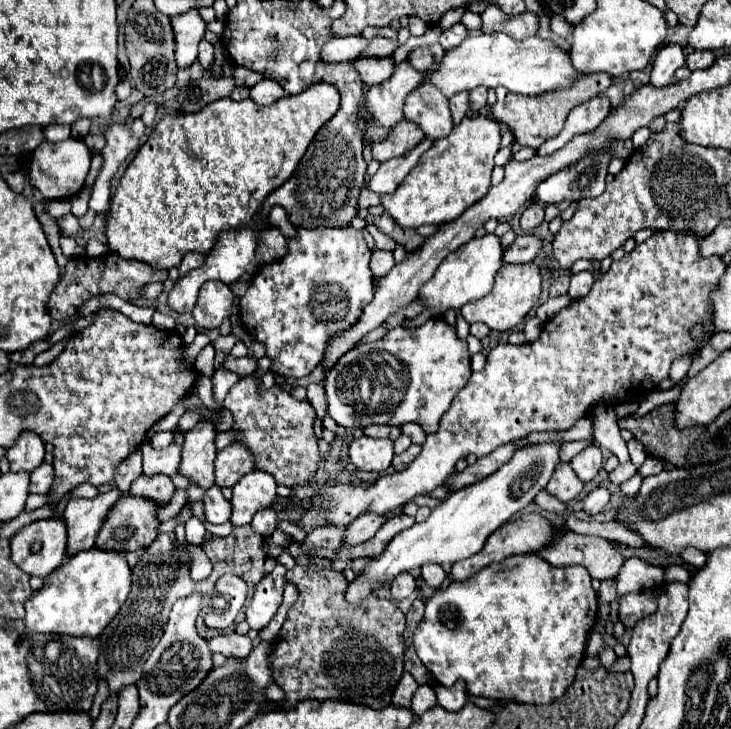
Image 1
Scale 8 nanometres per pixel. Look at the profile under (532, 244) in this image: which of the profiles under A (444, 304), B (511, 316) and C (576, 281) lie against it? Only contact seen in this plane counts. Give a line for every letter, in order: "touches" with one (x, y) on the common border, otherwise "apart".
A: touches (502, 255)
B: touches (517, 263)
C: apart

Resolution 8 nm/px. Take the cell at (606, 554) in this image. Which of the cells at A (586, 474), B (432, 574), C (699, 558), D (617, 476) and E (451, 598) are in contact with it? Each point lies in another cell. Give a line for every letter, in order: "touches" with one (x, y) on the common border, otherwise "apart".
A: apart
B: apart
C: apart
D: apart
E: touches (563, 566)

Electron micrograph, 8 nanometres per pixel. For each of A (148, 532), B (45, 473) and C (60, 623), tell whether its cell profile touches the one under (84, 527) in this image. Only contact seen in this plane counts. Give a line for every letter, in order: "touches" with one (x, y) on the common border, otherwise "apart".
A: touches (105, 518)
B: apart
C: touches (79, 551)

